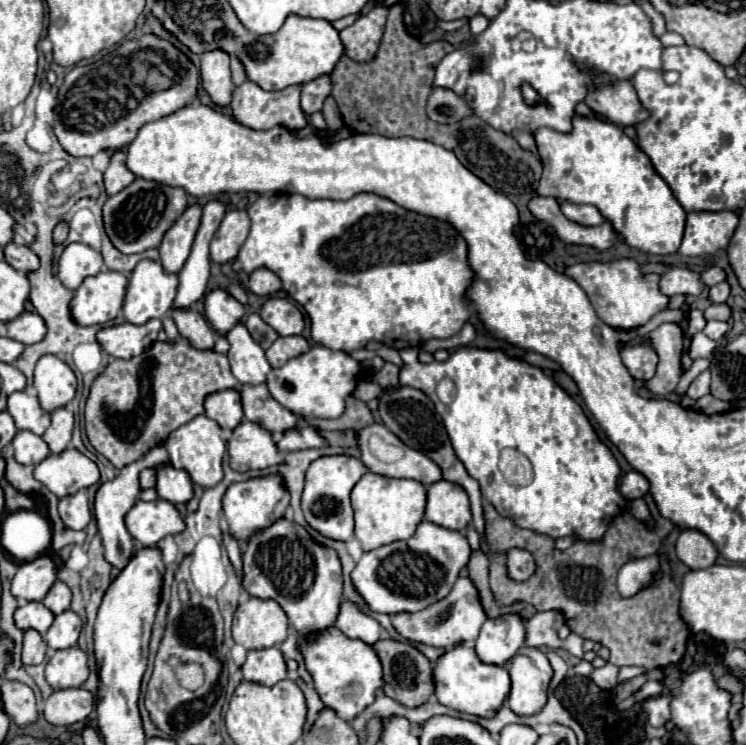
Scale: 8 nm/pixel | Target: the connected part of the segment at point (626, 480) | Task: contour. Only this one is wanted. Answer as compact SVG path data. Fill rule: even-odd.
M631 470L627 474L623 474L621 482L619 482L619 492L627 498L627 500L635 500L645 496L649 490L649 482L643 474L639 474L637 470Z

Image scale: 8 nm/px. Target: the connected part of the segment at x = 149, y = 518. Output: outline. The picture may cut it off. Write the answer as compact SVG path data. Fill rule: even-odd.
M137 500L125 516L125 526L141 546L155 546L163 536L177 534L185 528L183 518L167 500Z

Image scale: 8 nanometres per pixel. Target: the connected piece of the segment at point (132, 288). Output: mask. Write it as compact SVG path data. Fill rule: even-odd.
M141 260L129 276L129 284L127 284L125 300L123 300L125 320L131 324L145 324L151 318L167 316L171 306L173 306L173 300L175 300L177 284L179 284L179 274L167 274L161 262Z

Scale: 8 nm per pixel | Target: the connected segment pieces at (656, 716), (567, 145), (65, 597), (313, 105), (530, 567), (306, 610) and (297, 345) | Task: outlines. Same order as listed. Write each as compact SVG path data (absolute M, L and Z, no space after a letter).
M668 693L661 694L659 698L649 698L643 704L643 710L649 716L651 726L655 728L663 728L665 722L671 722L671 701L673 697Z
M573 116L573 130L557 132L537 128L533 132L543 162L537 194L577 204L593 204L611 222L619 238L647 254L675 254L683 242L687 212L659 178L647 154L613 122L595 116Z
M57 580L57 582L51 586L49 594L47 594L41 602L43 602L53 614L61 614L61 612L67 610L69 604L71 604L71 590L69 590L69 586L67 586L65 582Z
M321 74L315 80L311 80L309 84L305 84L301 90L301 110L307 116L321 112L325 98L331 94L331 88L333 88L331 74Z
M509 550L507 554L507 568L509 568L509 576L513 580L527 580L533 570L535 570L535 560L527 550Z
M279 518L271 526L253 532L251 538L247 540L245 550L243 550L243 582L241 584L249 596L257 596L263 600L273 598L287 614L291 626L301 636L311 636L317 630L325 630L325 628L333 626L333 622L339 614L339 602L341 602L341 594L343 594L341 560L333 548L317 544L303 526L299 526L293 520Z
M287 336L287 338L277 338L273 346L267 350L267 360L269 364L283 366L287 360L297 358L309 350L309 342L303 336Z

